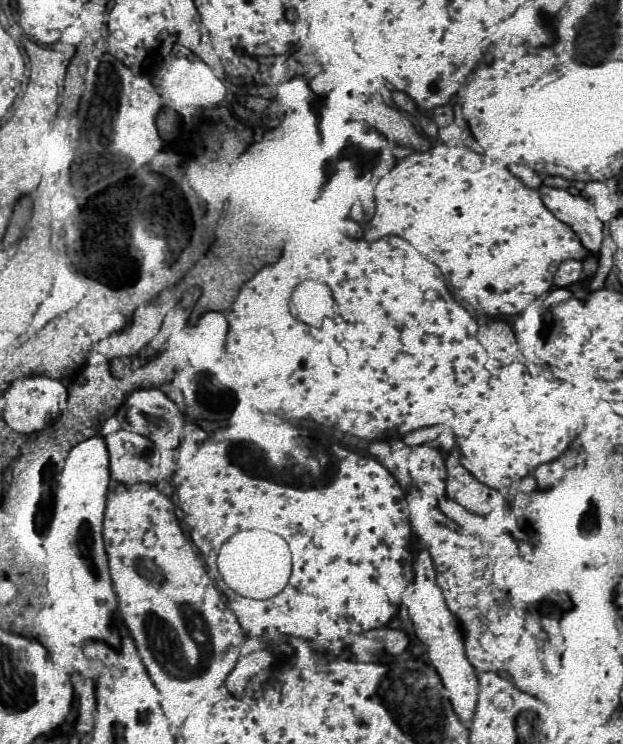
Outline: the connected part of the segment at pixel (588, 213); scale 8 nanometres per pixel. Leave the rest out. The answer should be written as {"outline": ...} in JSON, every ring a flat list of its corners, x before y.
{"outline":[[540,187,540,195,544,205,570,229,574,229,576,237,582,241,582,245,598,257,600,243,602,243,602,221,596,215,594,205,582,197,582,195,572,195,566,189,554,189,554,187]]}

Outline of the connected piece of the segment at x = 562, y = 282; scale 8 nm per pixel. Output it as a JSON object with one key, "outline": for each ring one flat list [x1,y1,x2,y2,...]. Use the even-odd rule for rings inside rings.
{"outline":[[564,261,554,277,556,287,568,287,582,279,582,261]]}

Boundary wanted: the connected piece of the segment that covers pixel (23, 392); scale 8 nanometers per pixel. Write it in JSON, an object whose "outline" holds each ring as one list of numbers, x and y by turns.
{"outline":[[34,375,34,377,22,377,16,379,10,385,10,391,6,393,6,409,4,409,4,421,16,431,16,433,38,433,52,425,56,417,60,415,60,401,68,397,68,389,58,379,52,379,48,375]]}

